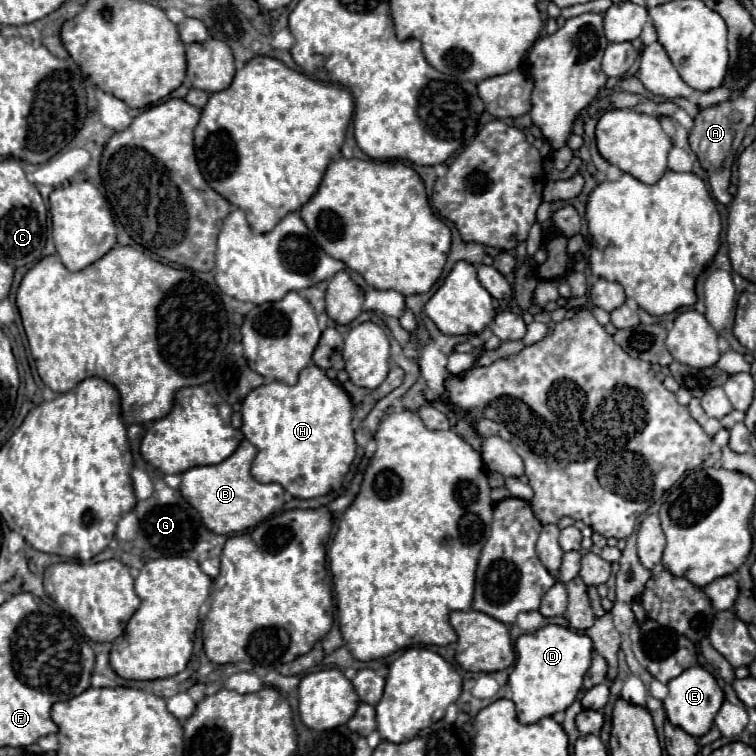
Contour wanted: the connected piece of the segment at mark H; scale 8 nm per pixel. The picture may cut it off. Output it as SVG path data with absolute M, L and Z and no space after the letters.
M312 365L300 373L296 385L266 383L256 387L242 403L242 433L258 449L252 463L252 477L260 483L278 483L292 497L314 499L328 493L340 493L344 475L356 457L356 441L352 431L352 401L348 393Z

